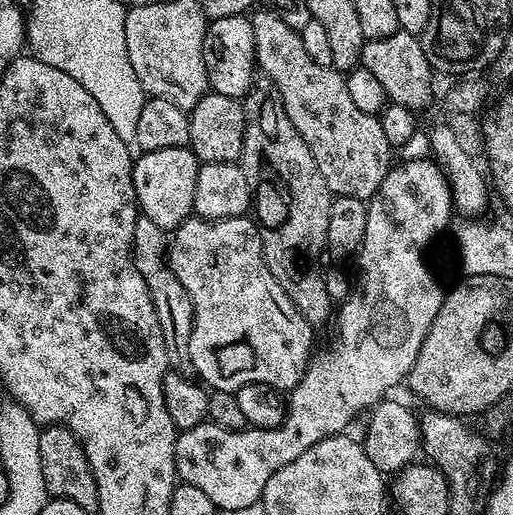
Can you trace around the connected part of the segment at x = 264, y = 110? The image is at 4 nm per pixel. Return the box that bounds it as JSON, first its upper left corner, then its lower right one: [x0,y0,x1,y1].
[240,87,336,327]

